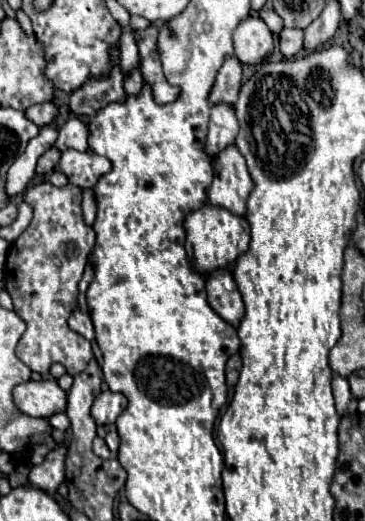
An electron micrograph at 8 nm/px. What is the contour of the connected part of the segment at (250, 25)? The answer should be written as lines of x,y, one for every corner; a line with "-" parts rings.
247,17
235,29
233,45
243,65
259,65
273,51
273,35
263,19

